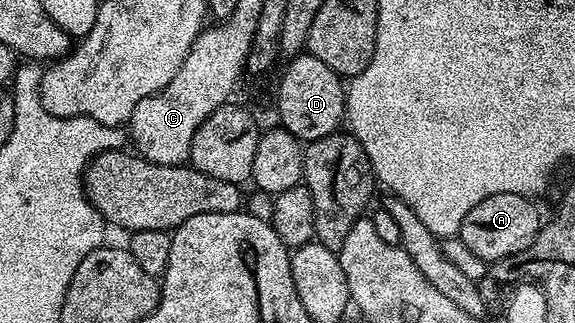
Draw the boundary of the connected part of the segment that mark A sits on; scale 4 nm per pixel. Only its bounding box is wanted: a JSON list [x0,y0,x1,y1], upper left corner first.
[458,194,542,263]

